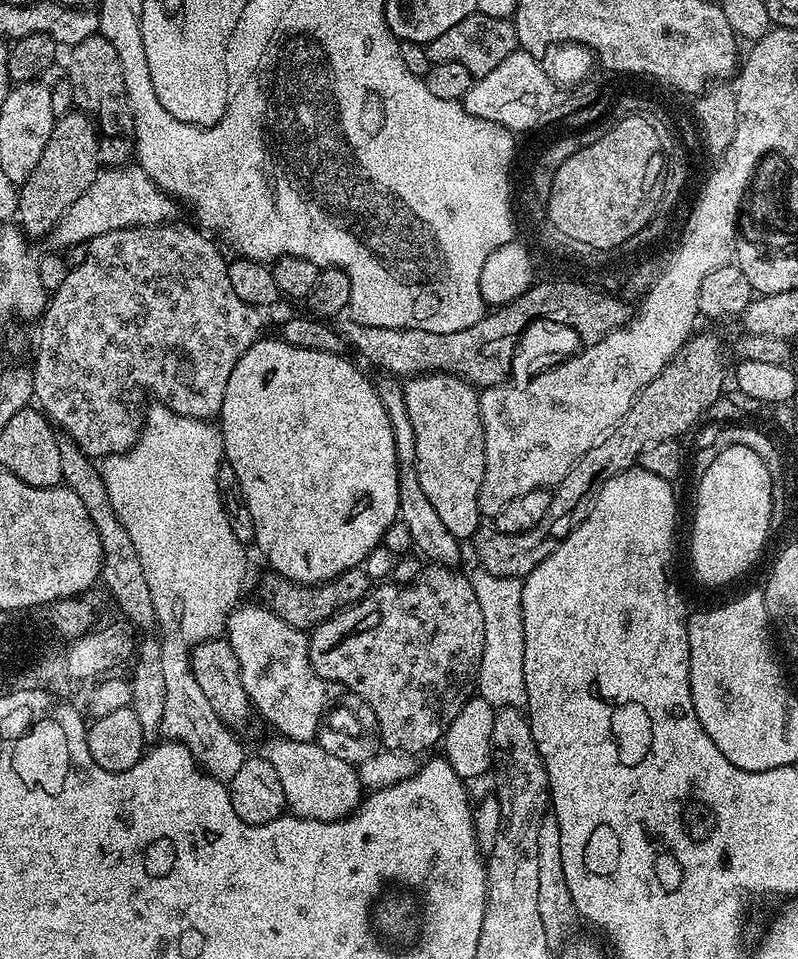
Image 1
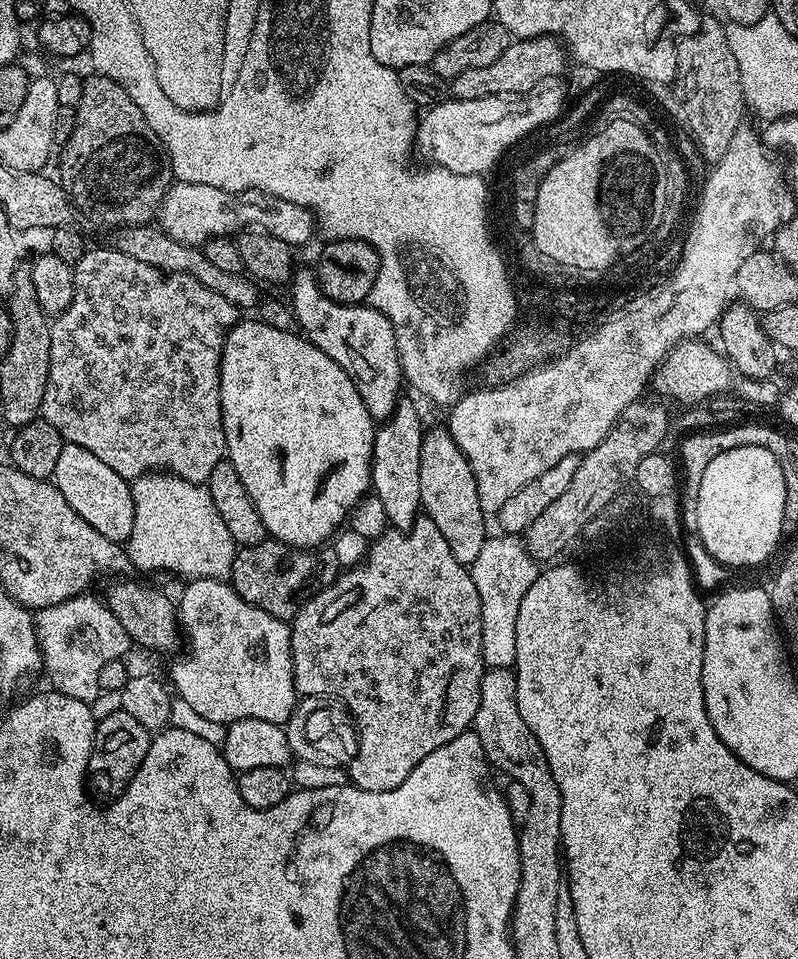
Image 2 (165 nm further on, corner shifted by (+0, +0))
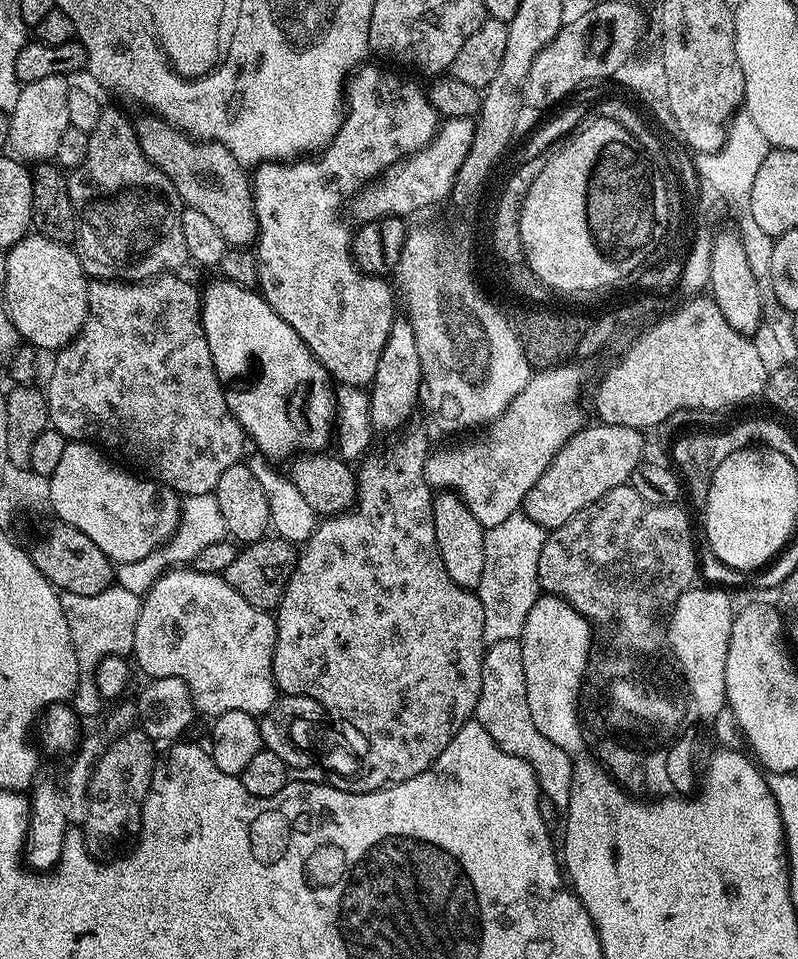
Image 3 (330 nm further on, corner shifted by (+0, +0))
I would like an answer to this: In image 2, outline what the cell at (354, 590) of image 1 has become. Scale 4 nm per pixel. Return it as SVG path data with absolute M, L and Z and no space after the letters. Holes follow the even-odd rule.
M271 538L258 542L258 546L237 547L230 573L232 589L250 606L266 610L266 614L279 620L291 621L308 597L315 596L340 576L340 556L328 547L332 546L295 548Z

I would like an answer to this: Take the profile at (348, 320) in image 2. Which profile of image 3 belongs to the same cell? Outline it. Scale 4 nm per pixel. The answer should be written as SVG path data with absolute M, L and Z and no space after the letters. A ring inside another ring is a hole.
M365 63L357 67L346 80L346 111L340 121L340 129L336 131L336 137L327 148L323 149L315 158L293 158L287 162L265 162L255 169L256 177L250 180L252 190L252 207L256 210L256 227L258 239L254 244L254 255L257 264L258 291L264 297L264 301L281 316L298 334L298 338L304 343L305 348L316 357L316 361L328 371L333 381L341 380L348 386L371 385L374 374L378 370L378 358L386 346L389 336L393 335L392 328L392 300L394 304L394 292L384 278L377 278L372 274L365 274L356 267L350 253L350 228L340 221L340 207L349 199L350 194L355 193L365 182L372 182L387 170L389 166L398 163L405 156L411 156L422 148L427 147L438 129L438 115L431 103L425 89L419 88L412 80L403 80L384 68L375 68L374 65Z

